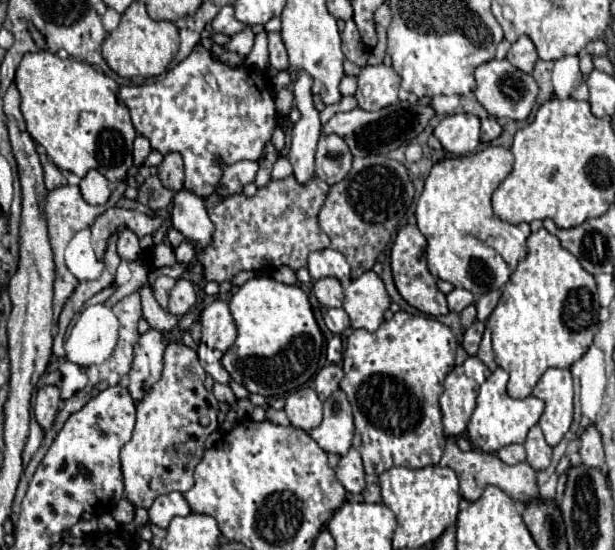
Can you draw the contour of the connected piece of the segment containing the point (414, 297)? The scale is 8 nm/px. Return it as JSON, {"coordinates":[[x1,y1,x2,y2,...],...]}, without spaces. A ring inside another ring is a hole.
{"coordinates":[[403,225,397,233,393,251,391,251,391,269,393,269,393,279,397,285,397,291,401,293,401,297,417,307,419,311,431,315,431,317,439,317,439,315,447,315,447,301,445,295,437,289,437,277,433,277,427,269,427,257,425,257,425,247,427,247,427,239,423,237,423,233,417,229,417,225]]}

